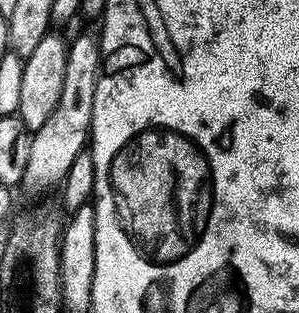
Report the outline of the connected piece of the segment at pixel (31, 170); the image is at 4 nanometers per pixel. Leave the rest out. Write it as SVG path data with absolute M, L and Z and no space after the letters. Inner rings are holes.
M81 36L74 44L70 43L63 70L63 94L59 94L59 104L51 110L51 118L33 133L31 154L27 157L26 170L21 184L33 192L44 188L55 189L64 181L71 164L80 152L86 151L91 126L91 110L95 106L95 86L101 70L101 49L98 41L89 36Z

